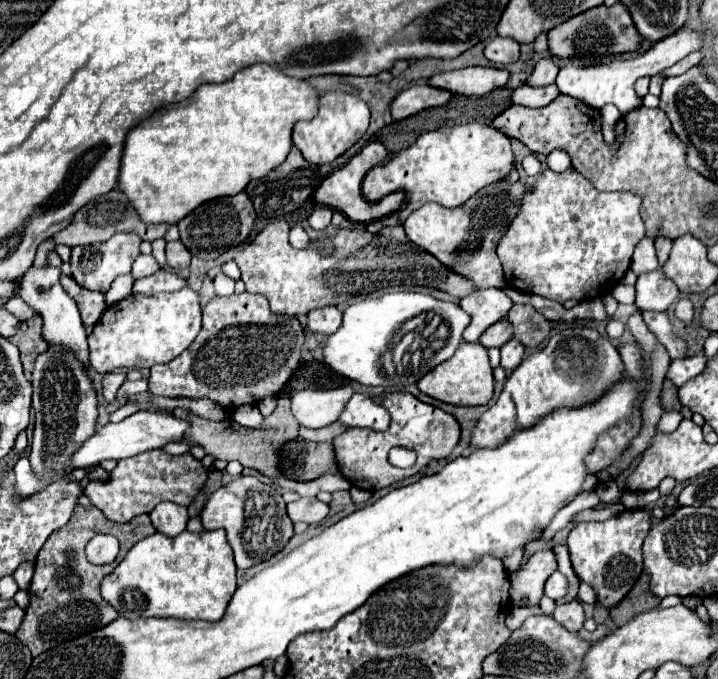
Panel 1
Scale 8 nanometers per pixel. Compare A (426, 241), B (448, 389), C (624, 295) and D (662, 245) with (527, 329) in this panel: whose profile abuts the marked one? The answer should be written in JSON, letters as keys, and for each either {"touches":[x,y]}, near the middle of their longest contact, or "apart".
{"A":"apart","B":"apart","C":"apart","D":"apart"}

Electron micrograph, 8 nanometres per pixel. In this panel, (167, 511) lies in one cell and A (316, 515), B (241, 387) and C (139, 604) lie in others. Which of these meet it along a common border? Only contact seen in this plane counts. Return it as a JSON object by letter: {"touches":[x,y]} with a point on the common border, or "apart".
{"A":"apart","B":"apart","C":{"touches":[171,536]}}

